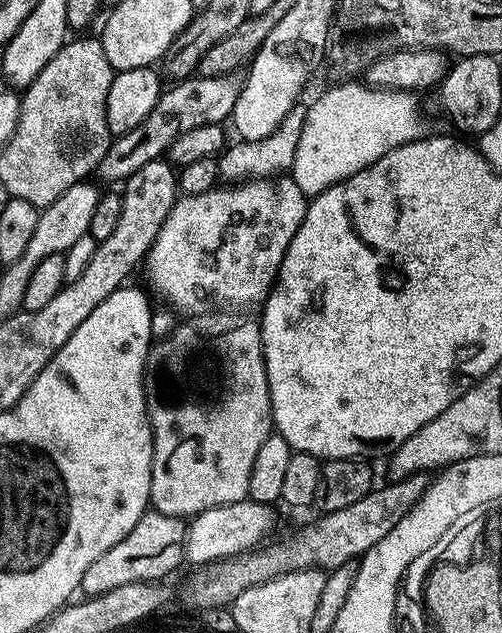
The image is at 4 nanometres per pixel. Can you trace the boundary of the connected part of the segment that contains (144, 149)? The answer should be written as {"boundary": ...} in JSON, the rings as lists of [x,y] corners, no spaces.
{"boundary":[[[225,75],[224,77],[212,77],[204,79],[201,77],[186,77],[174,88],[165,92],[164,98],[156,101],[156,109],[148,113],[148,117],[136,129],[128,133],[117,136],[111,142],[109,149],[104,153],[101,174],[115,175],[119,181],[129,179],[136,169],[148,165],[148,161],[159,158],[167,150],[168,135],[166,139],[166,111],[179,123],[179,128],[196,129],[200,125],[216,123],[225,124],[233,116],[236,97],[240,86],[239,80],[234,75]]]}

